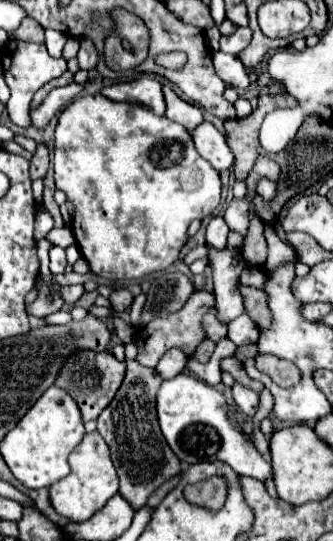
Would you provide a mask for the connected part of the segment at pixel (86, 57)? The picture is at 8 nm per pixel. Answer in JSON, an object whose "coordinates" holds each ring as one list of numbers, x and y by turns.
{"coordinates":[[82,40,80,42,80,52,78,52,78,62,80,62,80,68,82,70,92,70,98,62,98,54,96,54,96,48,92,42,88,40]]}

